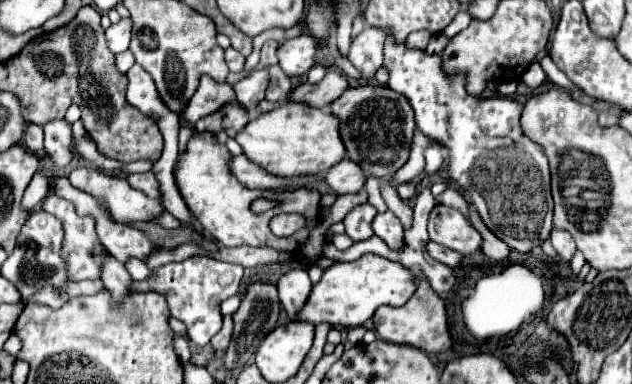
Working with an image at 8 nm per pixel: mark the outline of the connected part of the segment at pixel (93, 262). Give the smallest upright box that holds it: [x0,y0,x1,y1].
[43,194,111,282]

